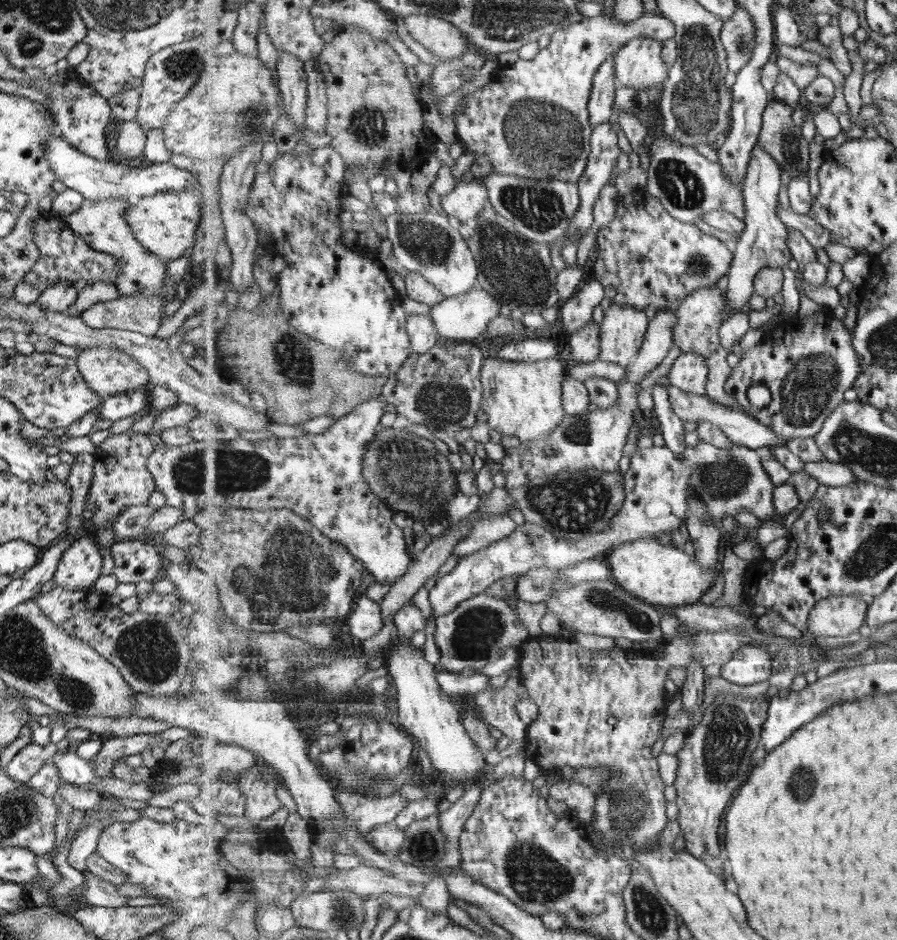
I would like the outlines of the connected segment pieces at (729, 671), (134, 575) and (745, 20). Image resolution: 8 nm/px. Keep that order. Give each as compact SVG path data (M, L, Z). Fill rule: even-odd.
M745 645L743 649L734 654L734 657L727 663L722 665L721 678L741 686L751 686L759 682L768 681L773 671L774 650L759 645Z
M136 538L117 540L109 551L113 557L111 575L118 584L147 583L160 577L164 558L157 554L149 539L146 544Z
M737 4L736 13L724 23L721 38L728 53L729 72L736 76L753 59L753 52L758 45L757 25L753 15Z

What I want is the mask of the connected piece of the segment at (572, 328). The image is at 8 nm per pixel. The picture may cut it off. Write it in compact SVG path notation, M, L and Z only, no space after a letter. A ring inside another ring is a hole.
M594 280L578 290L575 296L565 300L558 309L562 317L567 335L581 330L587 323L593 320L593 310L601 304L605 298L604 286L599 280Z

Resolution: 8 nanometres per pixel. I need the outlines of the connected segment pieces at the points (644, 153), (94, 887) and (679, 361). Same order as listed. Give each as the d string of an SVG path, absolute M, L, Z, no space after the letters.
M614 109L614 112L618 116L620 129L630 142L632 150L637 153L640 158L640 167L648 171L651 164L650 150L646 146L643 146L643 144L645 144L645 138L647 138L647 134L649 134L649 129L643 126L641 119L637 119L636 114L625 113L625 111L621 111L621 109Z
M87 870L81 872L85 880L84 897L91 906L103 908L117 908L125 906L130 898L121 895L115 885L93 877Z
M695 352L679 355L671 366L671 384L686 393L705 395L709 380L709 366L705 357Z

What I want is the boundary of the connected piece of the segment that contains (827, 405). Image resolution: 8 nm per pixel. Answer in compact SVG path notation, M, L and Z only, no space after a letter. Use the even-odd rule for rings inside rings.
M824 307L809 318L795 319L793 323L791 318L783 320L772 330L770 340L745 351L727 378L724 390L735 396L746 413L773 428L783 442L788 442L819 433L831 413L845 401L845 392L854 388L861 369L852 331L833 314L833 308ZM755 385L771 389L773 402L769 406L749 406L748 390Z

